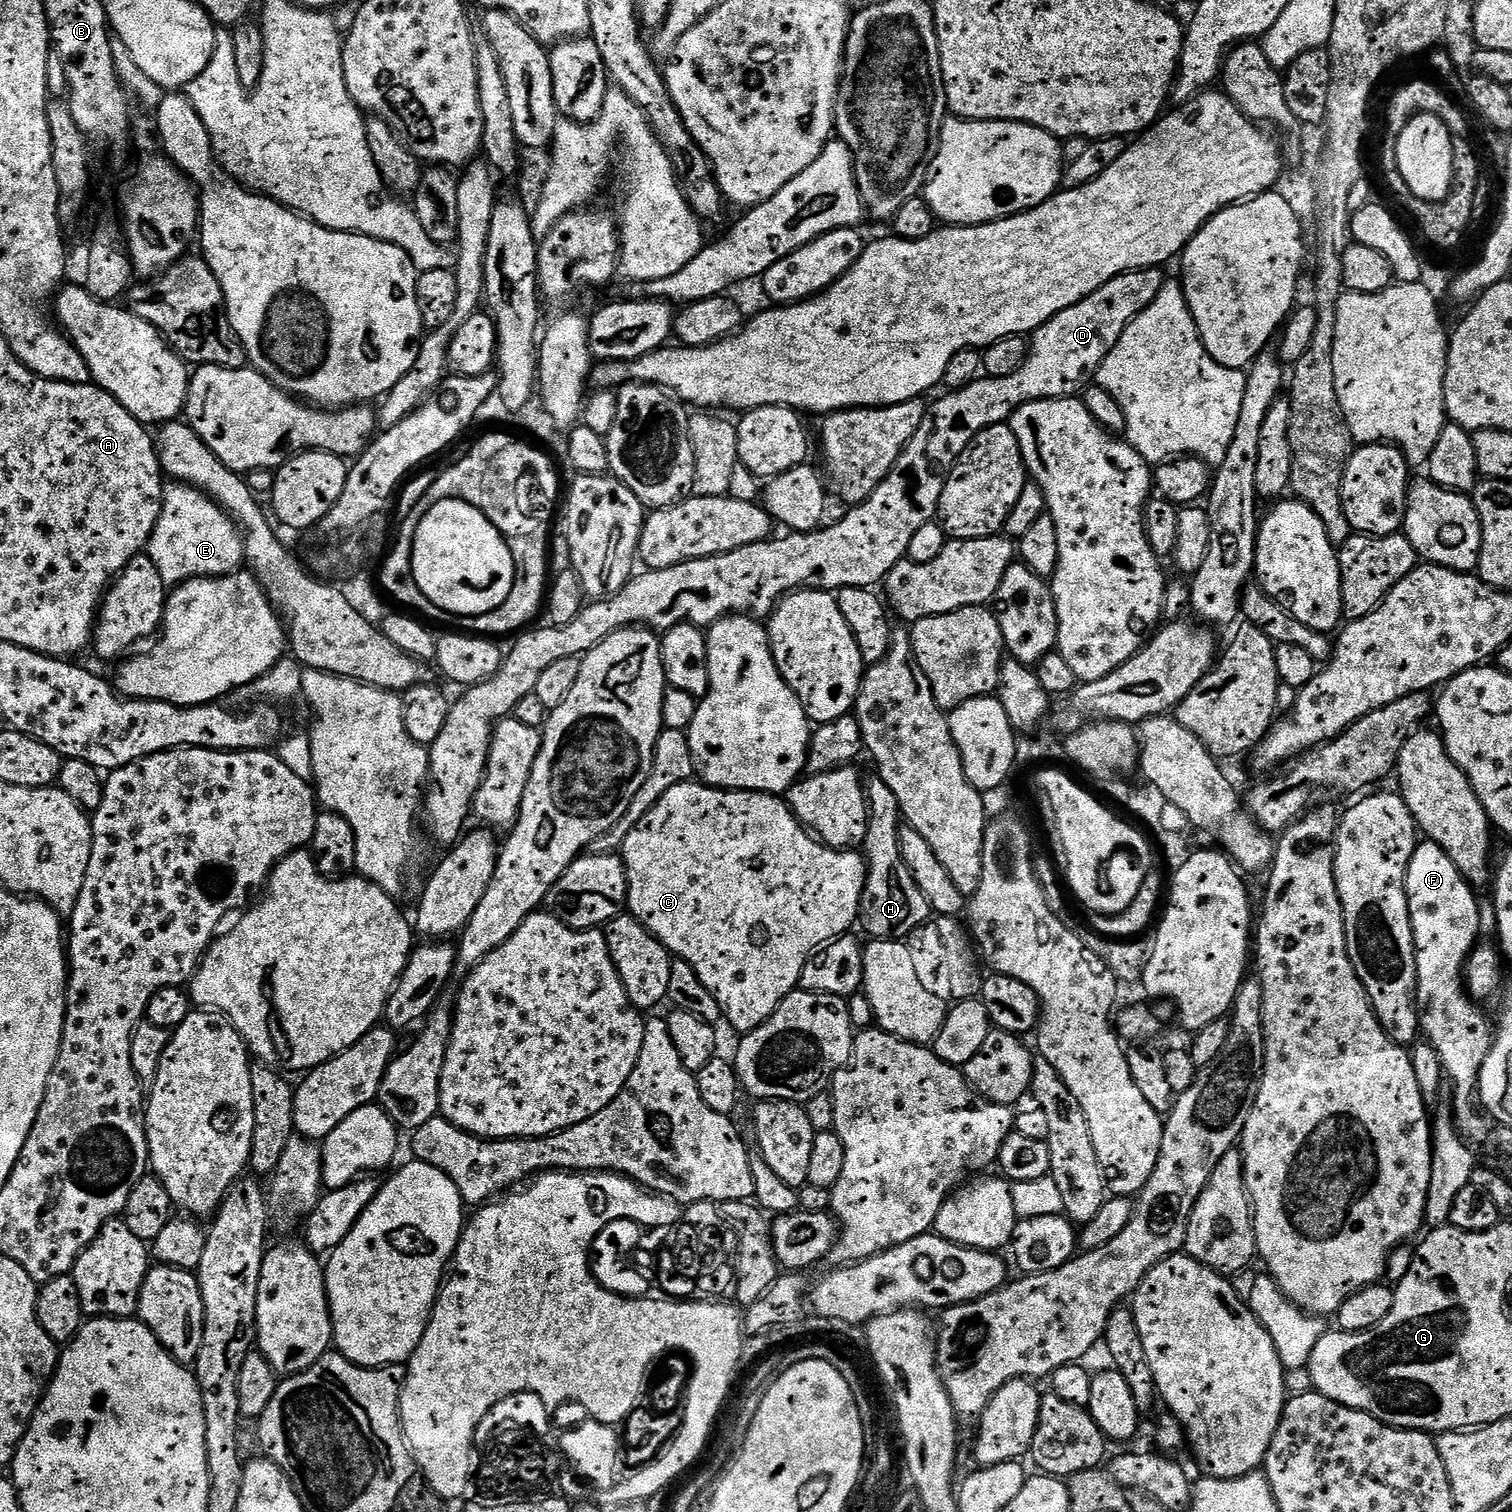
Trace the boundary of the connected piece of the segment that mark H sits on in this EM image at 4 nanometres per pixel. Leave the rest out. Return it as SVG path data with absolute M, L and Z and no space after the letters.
M872 774L866 780L868 798L868 833L862 845L863 855L868 861L868 877L864 883L864 893L860 899L859 927L864 927L874 940L903 941L915 928L930 919L930 909L926 894L918 890L910 870L900 853L900 830L902 813L894 790L882 782L879 774Z

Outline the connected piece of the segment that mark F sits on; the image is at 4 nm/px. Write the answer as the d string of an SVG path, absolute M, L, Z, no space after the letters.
M1430 839L1417 843L1410 858L1410 866L1406 870L1404 885L1416 947L1416 1002L1420 1013L1422 1036L1427 1043L1434 1046L1444 1067L1445 1077L1456 1087L1455 1111L1468 1112L1478 1092L1480 1068L1490 1054L1494 1039L1493 1025L1488 1025L1488 1016L1480 1009L1483 1007L1468 995L1464 977L1468 957L1478 944L1476 927L1480 924L1480 908L1476 905L1475 894L1472 893L1475 892L1473 885L1467 883L1458 866L1450 862L1446 850L1442 850L1442 846L1438 846Z

